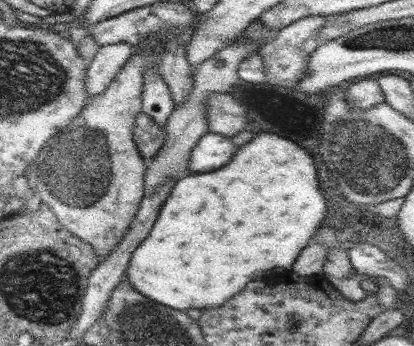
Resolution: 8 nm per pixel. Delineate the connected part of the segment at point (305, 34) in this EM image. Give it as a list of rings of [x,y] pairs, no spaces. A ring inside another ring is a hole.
[[[307,16],[289,24],[275,33],[269,42],[260,47],[260,55],[263,59],[265,75],[268,83],[279,87],[293,88],[304,76],[311,53],[319,47],[322,41],[318,40],[319,29],[325,25],[326,16]]]

